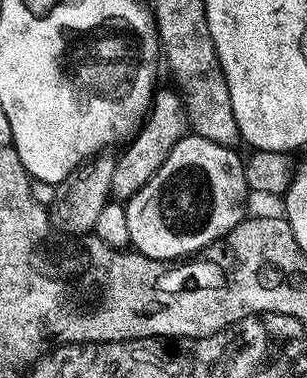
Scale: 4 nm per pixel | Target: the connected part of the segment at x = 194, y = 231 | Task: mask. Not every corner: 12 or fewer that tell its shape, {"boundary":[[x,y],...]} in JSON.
{"boundary":[[183,135],[125,202],[130,245],[174,263],[248,213],[231,146]]}

